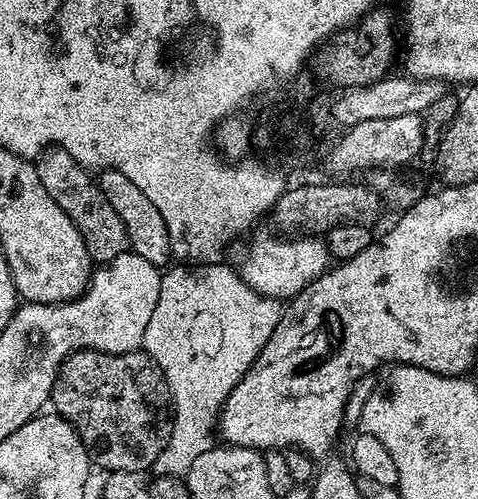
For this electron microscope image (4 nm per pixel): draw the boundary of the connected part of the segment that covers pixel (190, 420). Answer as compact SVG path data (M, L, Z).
M204 265L192 269L169 268L161 279L160 298L152 311L142 347L161 367L174 403L173 431L168 446L150 470L153 476L185 476L198 455L214 447L212 431L232 389L254 364L272 331L282 318L283 306L277 298L261 296L244 283L235 268Z

